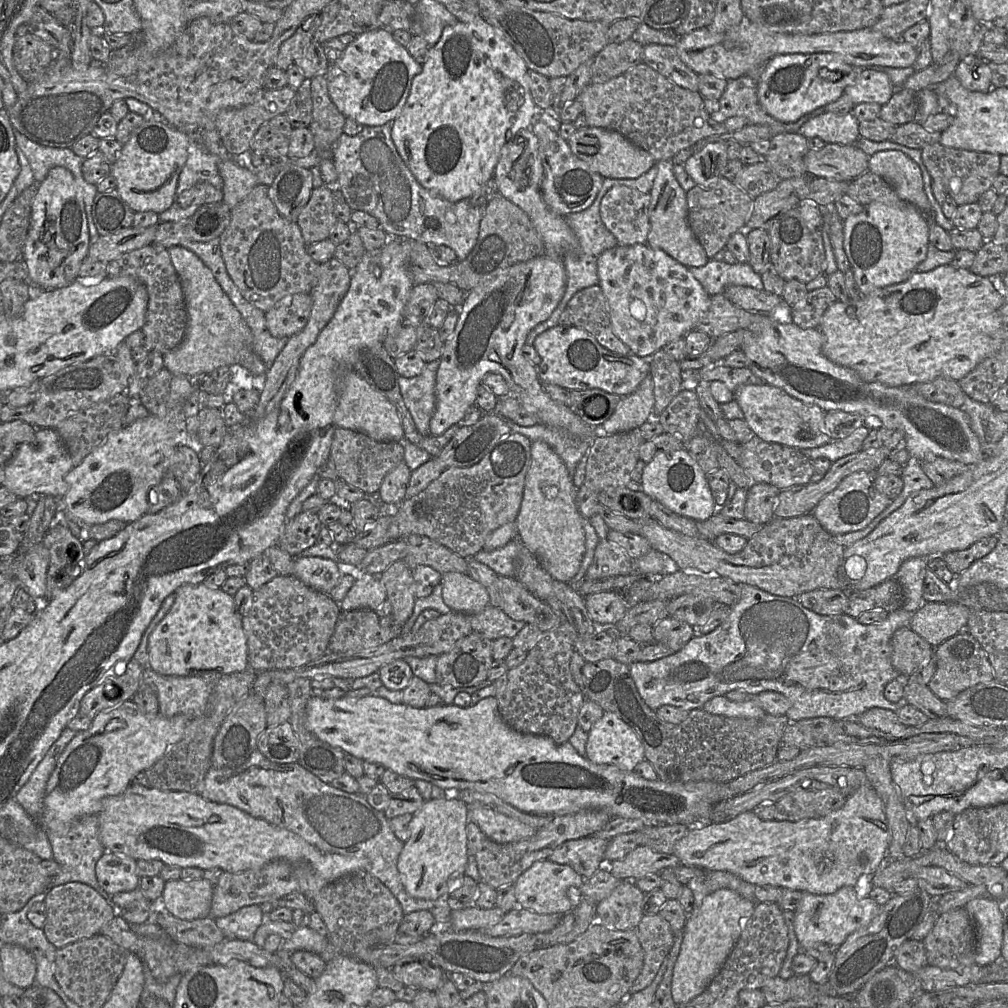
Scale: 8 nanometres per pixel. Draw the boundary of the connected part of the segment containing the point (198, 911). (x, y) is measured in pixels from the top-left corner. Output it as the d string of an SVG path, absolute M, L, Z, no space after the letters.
M205 879L167 881L161 897L161 908L182 920L210 917L214 886Z

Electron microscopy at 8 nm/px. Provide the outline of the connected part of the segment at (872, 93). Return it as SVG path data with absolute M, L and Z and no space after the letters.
M864 68L858 71L856 82L845 88L854 105L860 103L886 104L895 92L896 87L889 76L880 70Z

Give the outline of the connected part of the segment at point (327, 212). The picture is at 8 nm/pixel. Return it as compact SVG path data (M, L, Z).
M326 185L312 190L296 221L307 246L330 237L338 221L334 208L333 193Z

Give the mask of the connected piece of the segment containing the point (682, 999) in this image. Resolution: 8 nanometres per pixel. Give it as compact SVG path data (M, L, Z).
M722 888L722 889L718 889L718 890L714 891L713 893L707 895L703 899L700 908L695 911L695 898L694 898L694 908L693 908L692 913L687 916L687 920L686 920L686 923L685 923L685 926L684 926L684 929L683 929L683 942L682 942L681 949L680 949L679 955L677 957L677 960L675 962L674 969L673 969L671 991L672 991L673 1000L676 1003L676 1005L689 1002L690 1000L692 1000L696 996L700 995L707 988L707 986L710 984L712 979L720 971L724 962L726 961L729 954L733 950L737 940L739 939L739 937L741 935L742 930L744 929L747 921L749 920L749 918L751 917L751 915L754 912L754 909L755 909L755 906L756 906L755 903L756 902L754 902L754 901L750 901L750 900L747 900L747 899L743 898L741 895L739 895L734 890Z

